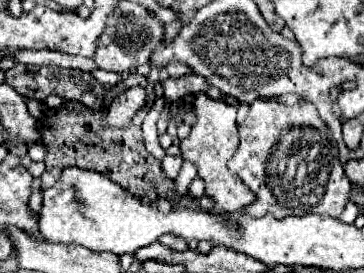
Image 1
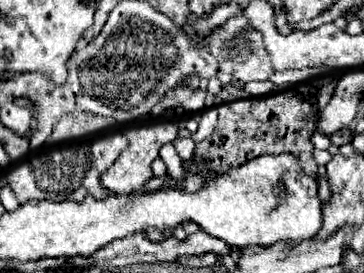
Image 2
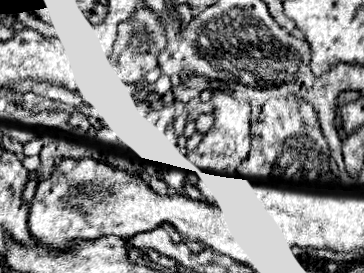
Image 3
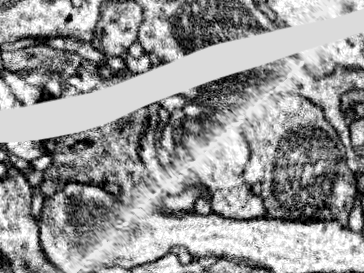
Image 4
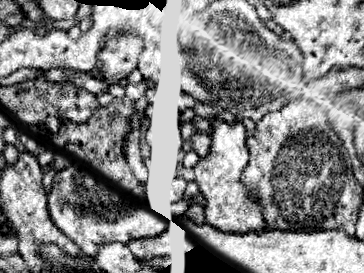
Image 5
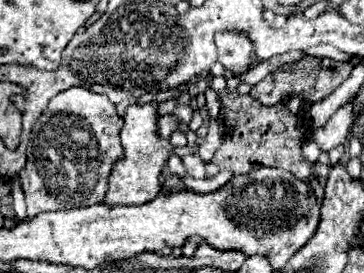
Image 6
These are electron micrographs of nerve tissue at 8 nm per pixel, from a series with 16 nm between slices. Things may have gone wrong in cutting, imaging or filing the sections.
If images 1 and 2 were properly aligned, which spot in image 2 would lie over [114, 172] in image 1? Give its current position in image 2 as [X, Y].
[243, 156]

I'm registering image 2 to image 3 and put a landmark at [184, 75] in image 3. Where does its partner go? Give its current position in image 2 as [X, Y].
[195, 83]

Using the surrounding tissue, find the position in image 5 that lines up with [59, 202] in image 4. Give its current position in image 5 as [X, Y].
[67, 176]

